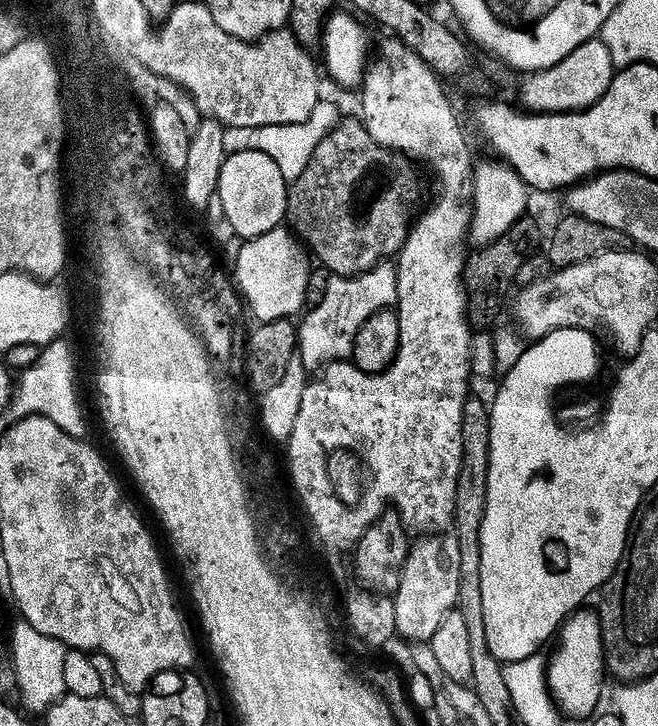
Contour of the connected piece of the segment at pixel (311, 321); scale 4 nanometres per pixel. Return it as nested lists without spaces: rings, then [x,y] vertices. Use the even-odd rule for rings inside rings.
[[[391,263],[375,264],[357,276],[332,276],[326,294],[322,294],[322,302],[311,305],[303,313],[304,321],[299,321],[296,338],[298,359],[304,363],[305,369],[312,370],[315,364],[323,366],[351,357],[354,334],[358,334],[362,322],[382,308],[392,308],[395,303],[396,269]]]

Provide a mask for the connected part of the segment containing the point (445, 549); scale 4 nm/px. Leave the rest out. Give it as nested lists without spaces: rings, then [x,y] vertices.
[[[424,534],[420,540],[411,545],[408,549],[408,557],[404,563],[404,569],[400,575],[400,585],[392,596],[394,602],[394,622],[396,623],[396,636],[405,636],[408,642],[431,641],[434,630],[442,626],[442,618],[450,614],[456,608],[458,602],[458,569],[459,555],[458,542],[455,535],[440,536],[444,534]]]

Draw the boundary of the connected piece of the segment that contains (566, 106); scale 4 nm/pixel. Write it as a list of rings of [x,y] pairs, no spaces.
[[[593,38],[582,42],[582,46],[577,46],[575,50],[570,50],[570,54],[562,58],[562,62],[554,62],[554,66],[527,73],[521,79],[524,81],[520,84],[519,103],[531,113],[579,112],[580,109],[598,102],[602,94],[606,94],[606,86],[610,86],[613,75],[610,50],[606,50],[603,40]]]

